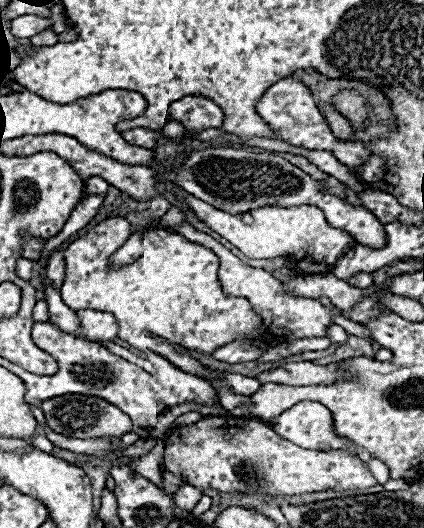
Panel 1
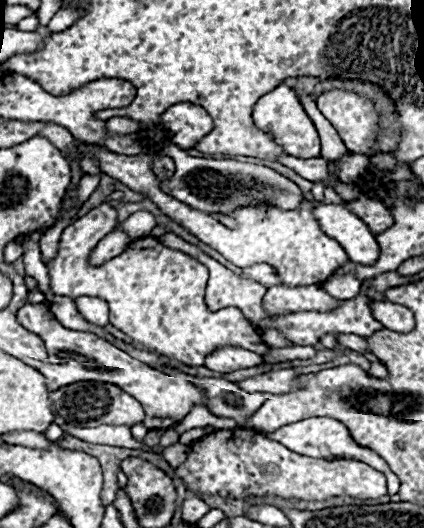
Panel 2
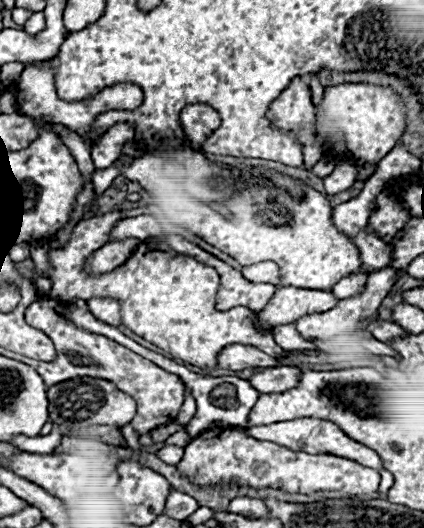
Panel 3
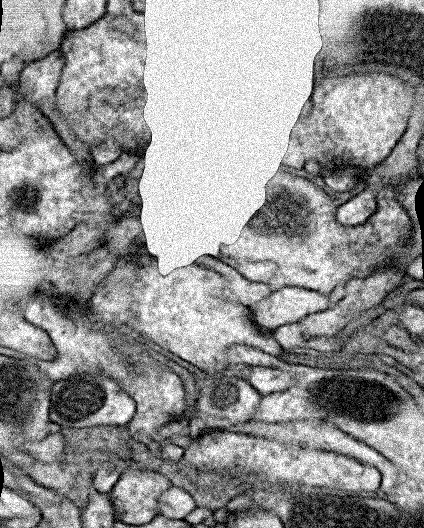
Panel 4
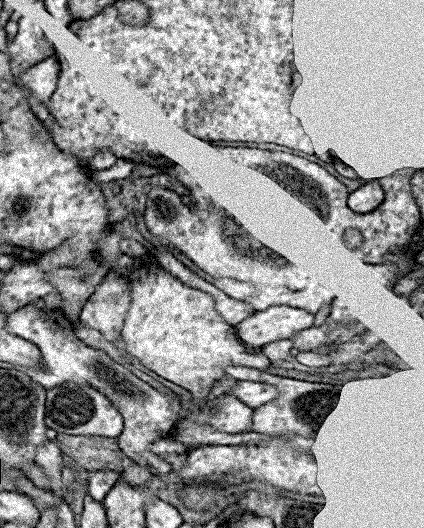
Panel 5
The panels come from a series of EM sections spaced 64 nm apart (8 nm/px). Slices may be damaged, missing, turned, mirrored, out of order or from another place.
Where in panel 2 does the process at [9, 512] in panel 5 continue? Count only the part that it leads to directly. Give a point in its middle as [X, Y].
[0, 498]

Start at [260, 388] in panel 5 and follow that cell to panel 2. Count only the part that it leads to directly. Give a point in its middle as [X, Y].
[281, 382]

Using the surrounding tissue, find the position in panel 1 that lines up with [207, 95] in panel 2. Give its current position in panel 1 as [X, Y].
[217, 84]

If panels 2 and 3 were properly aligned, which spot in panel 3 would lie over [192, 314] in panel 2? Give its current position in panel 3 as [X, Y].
[202, 315]

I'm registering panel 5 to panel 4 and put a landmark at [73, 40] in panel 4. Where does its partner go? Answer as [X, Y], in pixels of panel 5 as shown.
[80, 31]

